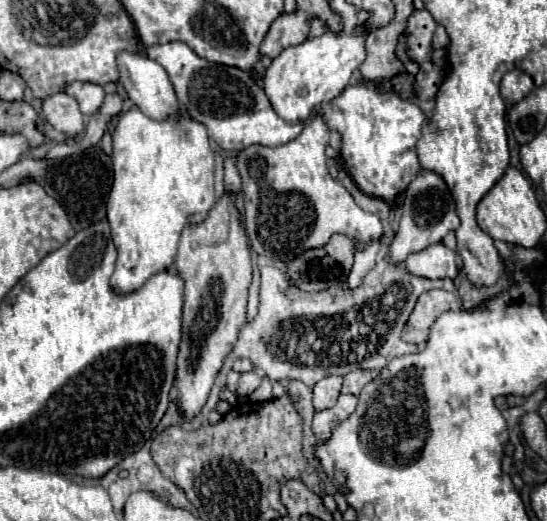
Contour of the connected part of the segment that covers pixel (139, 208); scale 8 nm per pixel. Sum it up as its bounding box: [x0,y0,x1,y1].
[106,106,214,294]

